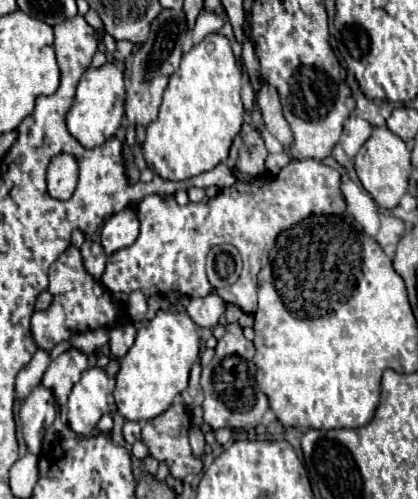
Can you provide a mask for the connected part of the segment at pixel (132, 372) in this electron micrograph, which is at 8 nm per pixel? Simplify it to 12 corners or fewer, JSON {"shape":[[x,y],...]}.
{"shape":[[157,312],[121,360],[123,418],[163,414],[199,358],[195,322]]}

